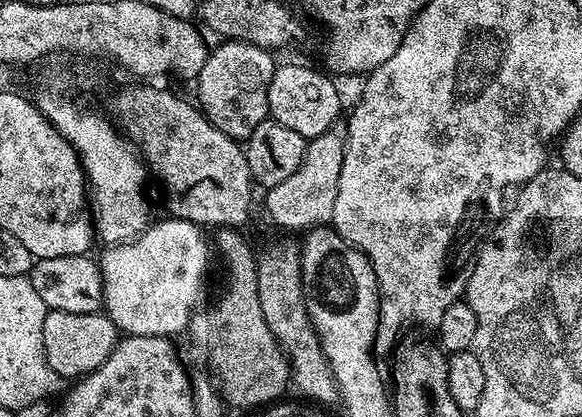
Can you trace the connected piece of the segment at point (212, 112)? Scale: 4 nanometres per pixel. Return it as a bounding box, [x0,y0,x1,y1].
[193,41,277,143]

